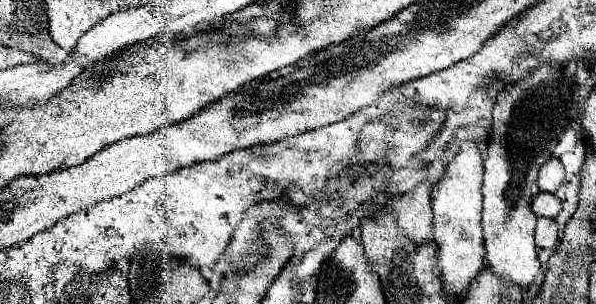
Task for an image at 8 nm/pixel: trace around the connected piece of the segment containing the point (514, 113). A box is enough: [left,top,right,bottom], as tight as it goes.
[484,62,580,286]

